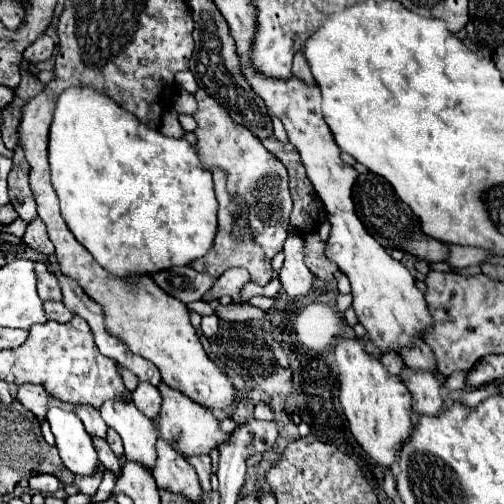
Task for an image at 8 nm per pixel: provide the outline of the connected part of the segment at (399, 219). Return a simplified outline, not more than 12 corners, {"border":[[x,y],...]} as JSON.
{"border":[[372,172],[352,196],[360,222],[384,248],[444,262],[448,246]]}

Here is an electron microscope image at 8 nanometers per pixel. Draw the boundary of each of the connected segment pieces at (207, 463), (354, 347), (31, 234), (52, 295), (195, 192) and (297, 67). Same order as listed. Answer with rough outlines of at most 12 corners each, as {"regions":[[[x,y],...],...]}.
{"regions":[[[192,456],[188,462],[196,468],[204,492],[212,492],[210,456]],[[336,340],[340,404],[352,436],[392,466],[413,431],[408,388]],[[44,222],[28,224],[24,242],[42,254],[54,254]],[[36,262],[38,296],[62,300],[58,280],[46,264]],[[92,88],[60,94],[52,186],[118,278],[202,258],[212,174]],[[304,50],[296,52],[292,72],[310,86],[314,76],[310,72]]]}

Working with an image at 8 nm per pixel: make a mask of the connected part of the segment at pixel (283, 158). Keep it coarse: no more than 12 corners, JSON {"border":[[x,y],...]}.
{"border":[[274,136],[262,144],[286,166],[294,200],[290,224],[318,230],[326,212],[296,148]]}

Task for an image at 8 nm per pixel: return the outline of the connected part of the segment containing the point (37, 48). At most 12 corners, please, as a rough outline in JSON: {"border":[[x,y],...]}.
{"border":[[42,34],[24,50],[30,64],[44,62],[54,52],[54,42]]}

